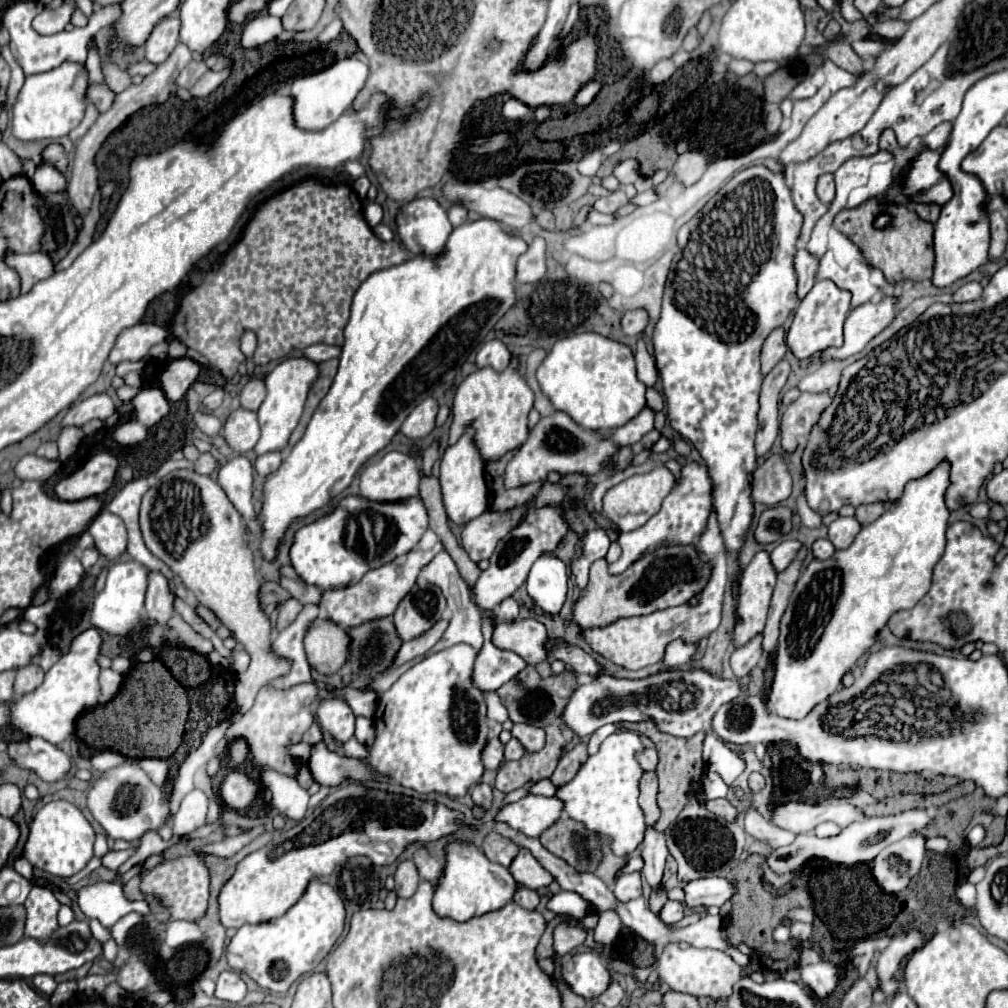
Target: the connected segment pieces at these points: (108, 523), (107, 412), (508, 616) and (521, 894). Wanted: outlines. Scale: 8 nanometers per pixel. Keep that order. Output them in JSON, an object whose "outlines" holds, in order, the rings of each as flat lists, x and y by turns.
{"outlines":[[[101,510,95,516,95,520,91,522,89,532,91,532,99,552,107,560,117,560,125,552,127,532,125,532,125,524,123,524,123,520,119,516]],[[107,392,101,394,93,394,85,400,75,402,69,412,63,418,63,426,83,426,87,420,99,418,99,420,107,420,111,414,115,412,115,402]],[[509,596,509,598,505,598,505,600,495,608,495,614,497,614,497,618,499,618,501,622,511,622,511,620,515,620,517,614,519,614,519,602,517,602,513,596]],[[517,884,517,896,513,896,513,902,517,902,517,904,523,906,523,908,533,910,533,908,537,906,537,902,539,902,539,896,537,896,535,890]]]}

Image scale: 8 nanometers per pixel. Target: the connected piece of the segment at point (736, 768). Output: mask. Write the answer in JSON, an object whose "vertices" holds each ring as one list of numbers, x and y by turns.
{"vertices":[[717,736,705,738,703,758,705,758,709,770,717,772,725,780,725,784,729,784,729,786,735,782,735,778,745,768,745,762,727,744,723,744]]}

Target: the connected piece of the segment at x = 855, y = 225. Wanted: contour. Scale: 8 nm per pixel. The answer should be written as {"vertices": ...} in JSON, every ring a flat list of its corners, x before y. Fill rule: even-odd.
{"vertices":[[871,198,865,204,853,208,853,210,841,210,835,216,833,226,843,232,857,248,861,248,861,254,865,256,865,262,879,268,887,280,911,280,911,282,921,282,931,278,933,274,933,224,923,222,911,208,901,206,901,204,889,204,883,206,879,198],[887,210,893,214,893,222,885,230,873,228,873,218,881,212]]}

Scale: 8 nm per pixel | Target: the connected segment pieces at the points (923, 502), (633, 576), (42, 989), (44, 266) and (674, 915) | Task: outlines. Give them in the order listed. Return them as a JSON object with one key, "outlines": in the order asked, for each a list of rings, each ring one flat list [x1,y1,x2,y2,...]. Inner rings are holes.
{"outlines":[[[941,464,931,474,911,480,905,486,899,504,891,506,873,524,863,526,853,544,837,550,829,560,811,560,799,580,789,606,781,618,779,640,775,652,775,678,769,692,769,708,781,718,805,718,819,702,825,702,841,686,841,678,853,664,869,652,877,634,887,624,889,616,899,610,913,608,931,586,931,570,941,558,945,548,945,530,949,510,945,508,943,494,949,484,949,466]],[[689,544,679,546,663,546,653,554,641,556,641,560,633,562,621,576,607,574,605,560,597,560,591,566,589,586,583,598,577,600,571,618,579,628,605,626,623,616,641,616,651,614,655,610,663,610,669,606,685,604,693,592,703,592,705,584,711,576,711,562,697,548,689,548],[647,586,647,596,645,596]],[[39,974,33,978,34,988,44,996,51,996,57,985,54,978,49,975]],[[5,252,5,264,13,268,21,278,21,294,29,292,37,282,49,278,53,274,53,262,43,252,19,254,19,252]],[[665,902,665,906,661,908,661,912,659,912,659,918,665,922,665,924,675,924,675,922,679,922,681,918,683,918,683,904,681,902]]]}

